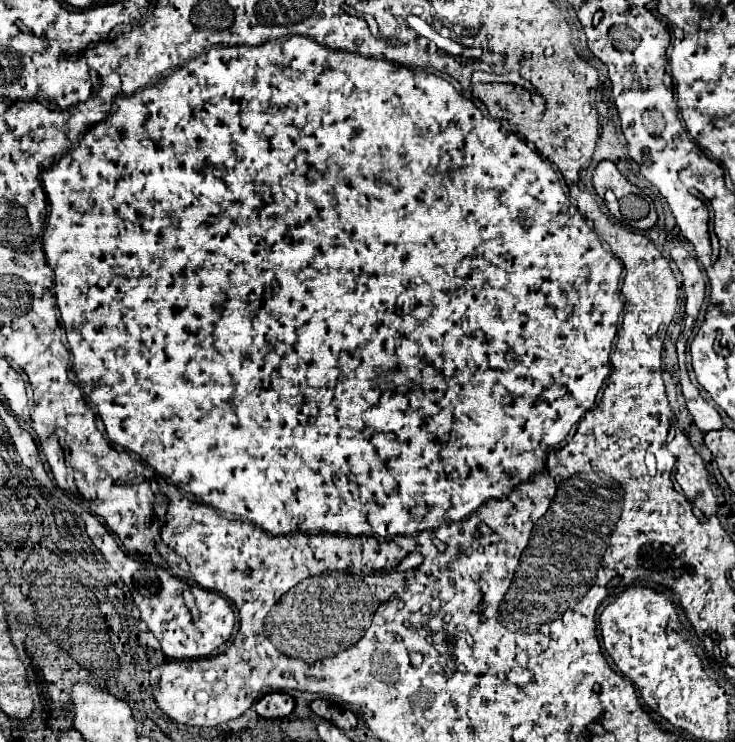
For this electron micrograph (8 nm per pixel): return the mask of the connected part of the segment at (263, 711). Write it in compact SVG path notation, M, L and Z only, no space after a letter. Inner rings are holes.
M267 693L257 701L257 713L265 719L285 717L293 711L293 697L287 693Z

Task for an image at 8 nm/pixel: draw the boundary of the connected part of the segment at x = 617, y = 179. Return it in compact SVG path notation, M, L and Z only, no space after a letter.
M601 161L595 167L595 171L593 171L593 187L595 187L595 191L597 191L599 197L603 197L605 191L611 189L617 199L621 199L627 193L627 189L639 189L631 181L627 181L619 173L619 169L615 167L615 163L611 163L611 161Z

